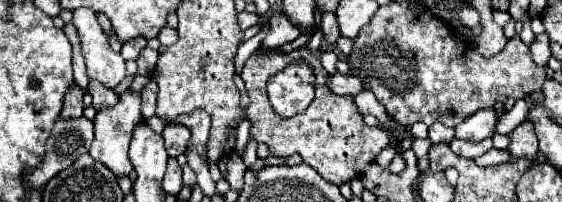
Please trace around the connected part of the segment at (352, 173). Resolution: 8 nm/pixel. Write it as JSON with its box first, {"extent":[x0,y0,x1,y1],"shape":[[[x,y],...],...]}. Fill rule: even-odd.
{"extent":[240,47,390,185],"shape":[[[308,47],[290,51],[290,53],[260,49],[248,57],[240,77],[244,79],[244,85],[246,85],[246,91],[250,97],[250,105],[246,107],[246,117],[252,123],[250,135],[254,137],[254,141],[266,143],[270,147],[272,155],[288,157],[288,155],[298,153],[302,157],[302,161],[306,165],[314,167],[326,181],[340,185],[344,181],[352,181],[354,177],[362,175],[364,167],[370,165],[374,161],[374,157],[390,145],[388,143],[390,135],[388,135],[388,131],[384,131],[380,127],[368,127],[362,121],[362,115],[358,113],[358,107],[352,101],[352,97],[342,97],[328,89],[330,75],[326,73],[326,69],[320,63],[322,53],[324,53],[324,49],[312,51]],[[296,61],[308,61],[314,67],[316,97],[302,115],[282,119],[270,107],[268,95],[266,95],[266,83],[274,73],[284,69],[288,63],[296,63]]]}

